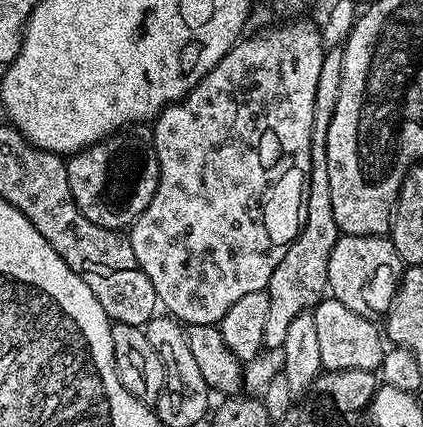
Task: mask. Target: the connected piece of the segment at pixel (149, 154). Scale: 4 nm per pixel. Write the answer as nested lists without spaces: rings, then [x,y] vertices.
[[[146,123],[127,125],[73,154],[66,161],[66,170],[68,187],[72,187],[72,199],[76,199],[79,211],[100,227],[125,230],[152,203],[152,195],[156,195],[158,160],[153,128]]]

